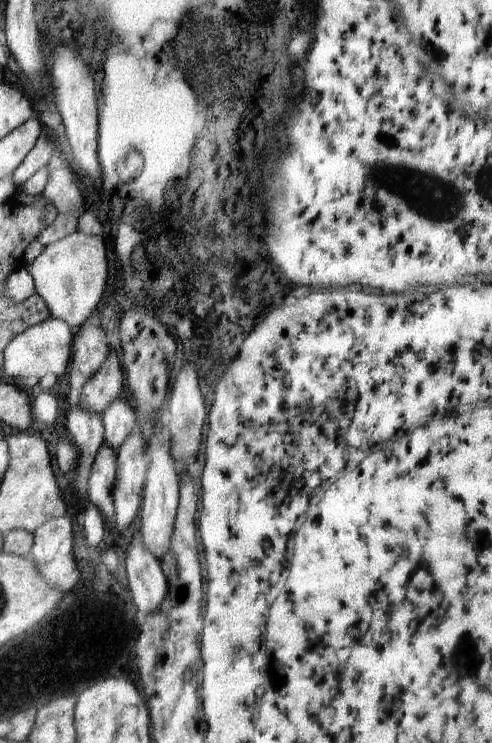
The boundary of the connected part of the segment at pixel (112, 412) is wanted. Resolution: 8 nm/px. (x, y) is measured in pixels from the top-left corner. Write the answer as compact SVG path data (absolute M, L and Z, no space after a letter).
M123 391L102 412L105 442L115 450L136 428L136 410L128 403L129 395Z

